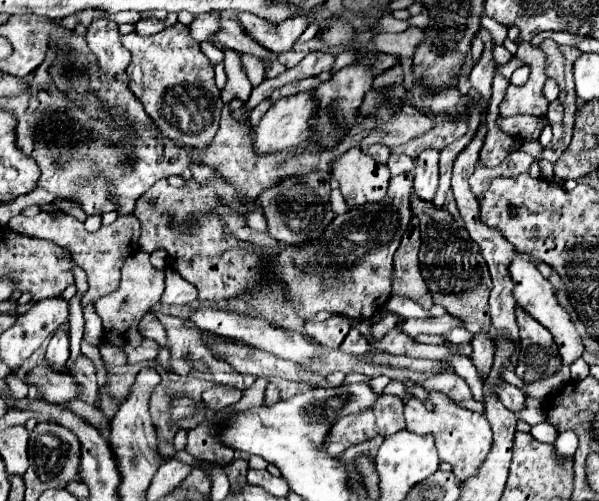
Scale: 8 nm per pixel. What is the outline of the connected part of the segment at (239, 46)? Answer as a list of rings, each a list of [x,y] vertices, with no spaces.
[[[220,20],[220,30],[216,34],[216,38],[236,50],[236,52],[246,52],[246,54],[252,54],[264,62],[268,60],[274,60],[276,54],[272,54],[268,48],[264,48],[262,44],[258,44],[252,36],[248,36],[248,32],[238,24],[238,20]]]

